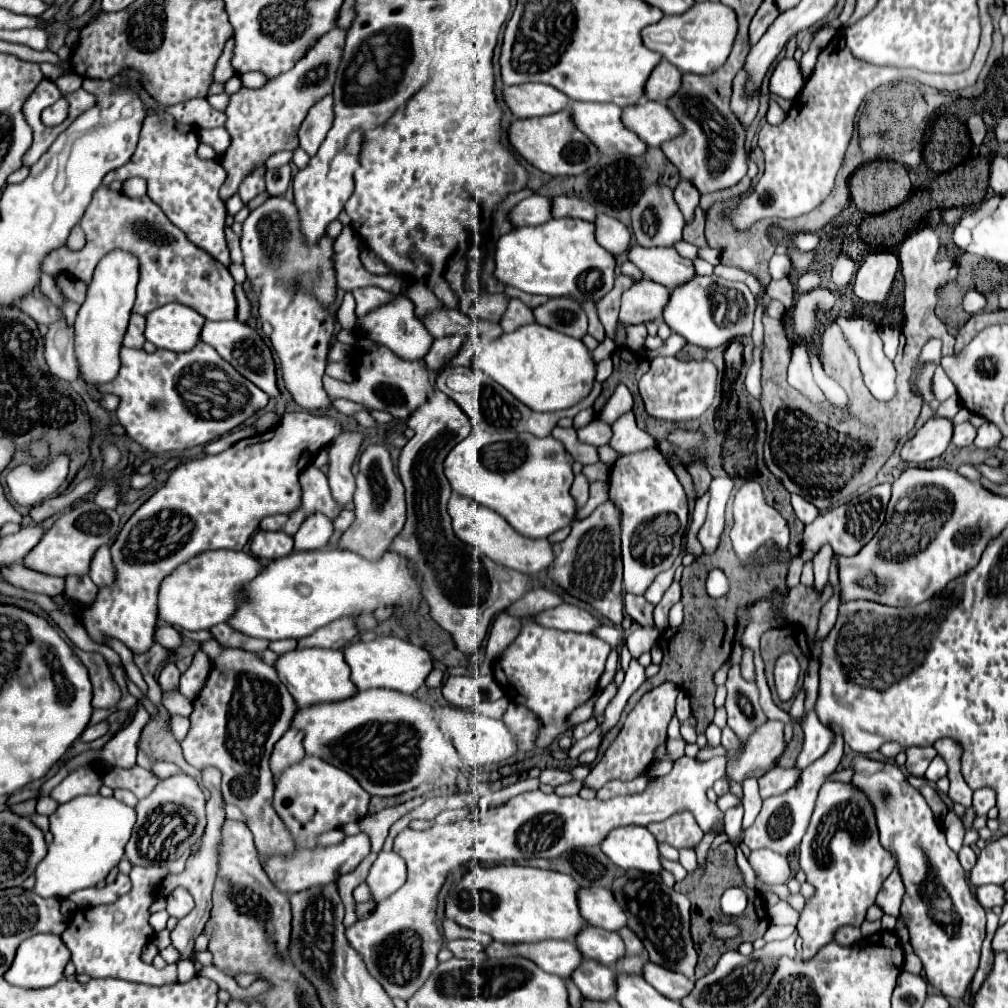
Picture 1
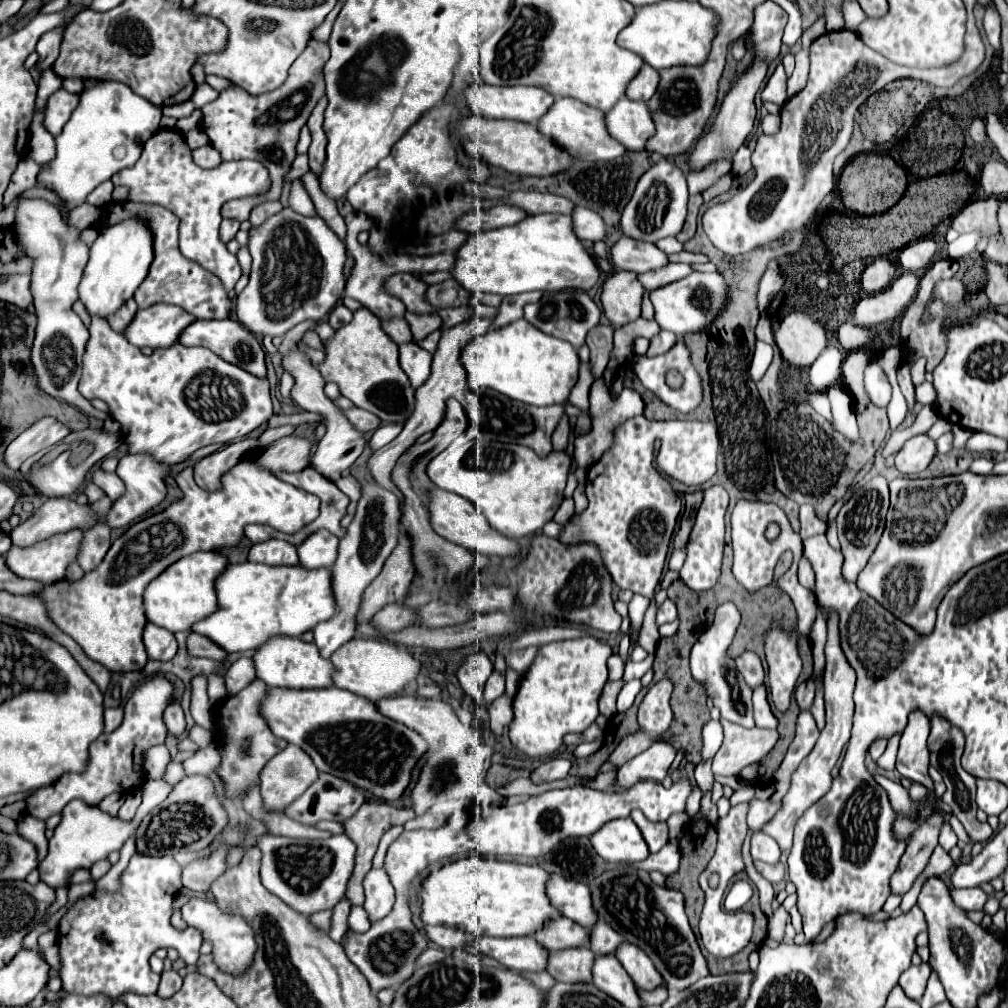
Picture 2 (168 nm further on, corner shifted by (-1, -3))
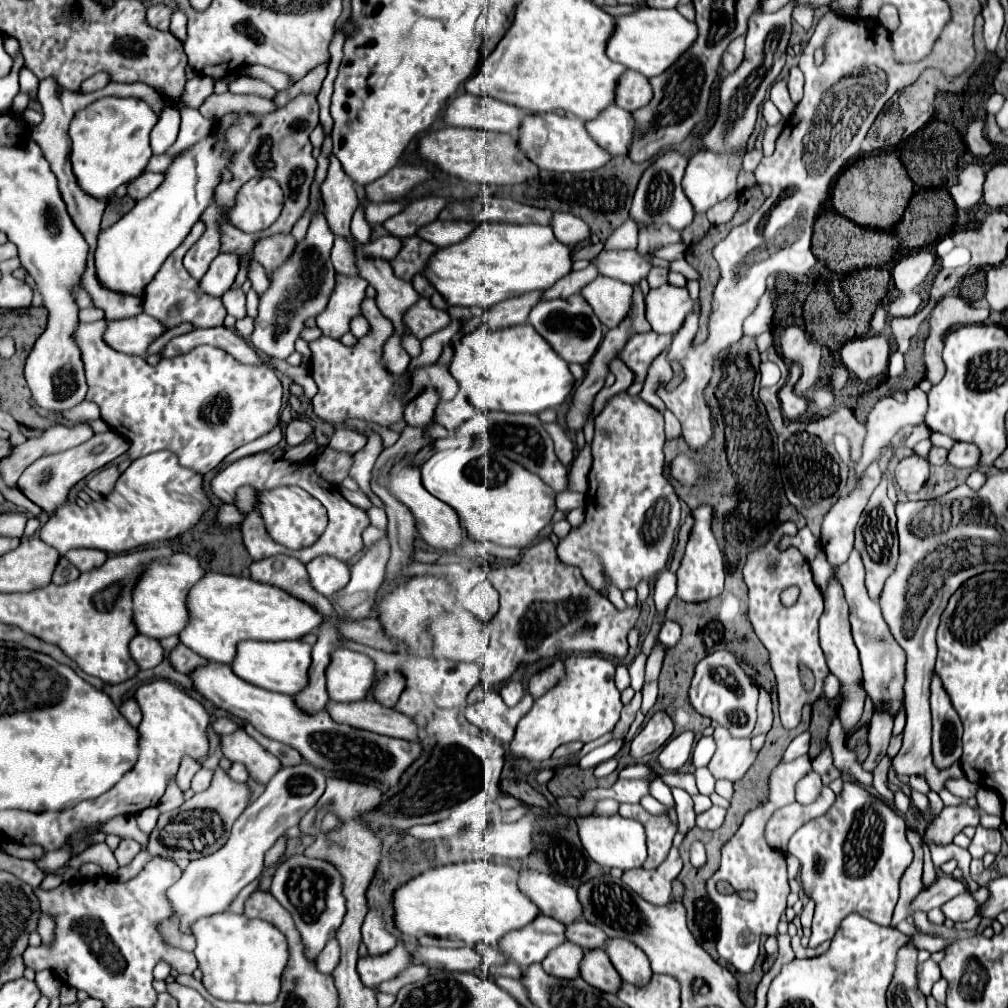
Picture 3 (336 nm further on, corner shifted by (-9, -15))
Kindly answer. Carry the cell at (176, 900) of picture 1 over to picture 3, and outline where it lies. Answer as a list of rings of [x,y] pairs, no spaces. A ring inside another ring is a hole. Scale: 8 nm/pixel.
[[[223,912],[197,920],[193,926],[197,940],[195,958],[203,972],[207,992],[225,1002],[271,1004],[281,990],[281,974],[289,960],[287,938],[265,920],[251,920],[243,914]]]

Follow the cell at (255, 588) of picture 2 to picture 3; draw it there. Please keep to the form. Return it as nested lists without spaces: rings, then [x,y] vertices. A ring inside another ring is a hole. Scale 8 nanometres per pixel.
[[[205,572],[187,592],[185,604],[189,622],[179,632],[181,644],[201,658],[221,664],[231,664],[239,640],[297,640],[321,624],[321,616],[317,616],[309,604],[293,600],[287,592],[269,584],[259,584],[251,578],[219,572]]]

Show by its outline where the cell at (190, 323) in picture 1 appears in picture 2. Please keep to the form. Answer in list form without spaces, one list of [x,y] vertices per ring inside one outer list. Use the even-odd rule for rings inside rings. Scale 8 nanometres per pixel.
[[[155,304],[153,308],[137,310],[125,338],[137,348],[171,348],[179,342],[181,334],[189,324],[193,324],[193,320],[195,316],[183,312],[183,308],[173,304]]]

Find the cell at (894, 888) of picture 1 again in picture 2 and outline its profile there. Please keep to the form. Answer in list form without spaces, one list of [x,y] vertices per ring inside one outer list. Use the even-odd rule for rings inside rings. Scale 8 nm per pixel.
[[[937,812],[937,816],[931,822],[919,820],[919,824],[921,824],[921,828],[913,834],[913,840],[907,844],[905,854],[903,854],[895,874],[891,876],[891,894],[895,894],[895,896],[907,894],[909,888],[913,886],[913,882],[917,880],[917,876],[927,866],[929,856],[931,856],[933,848],[937,846],[937,836],[943,826],[943,820],[941,820],[941,814]]]

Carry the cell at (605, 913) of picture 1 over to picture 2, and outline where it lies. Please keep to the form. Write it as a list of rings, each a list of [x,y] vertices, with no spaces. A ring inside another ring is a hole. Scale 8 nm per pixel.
[[[553,876],[549,880],[549,898],[553,900],[553,906],[573,922],[593,928],[599,920],[599,914],[593,908],[591,902],[591,890],[589,886],[577,882],[577,880],[565,880],[563,876]]]

